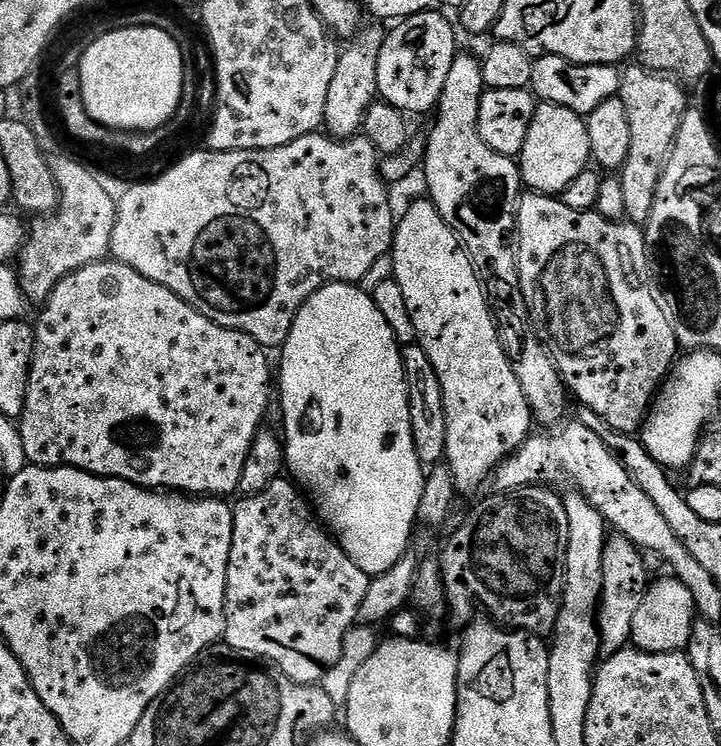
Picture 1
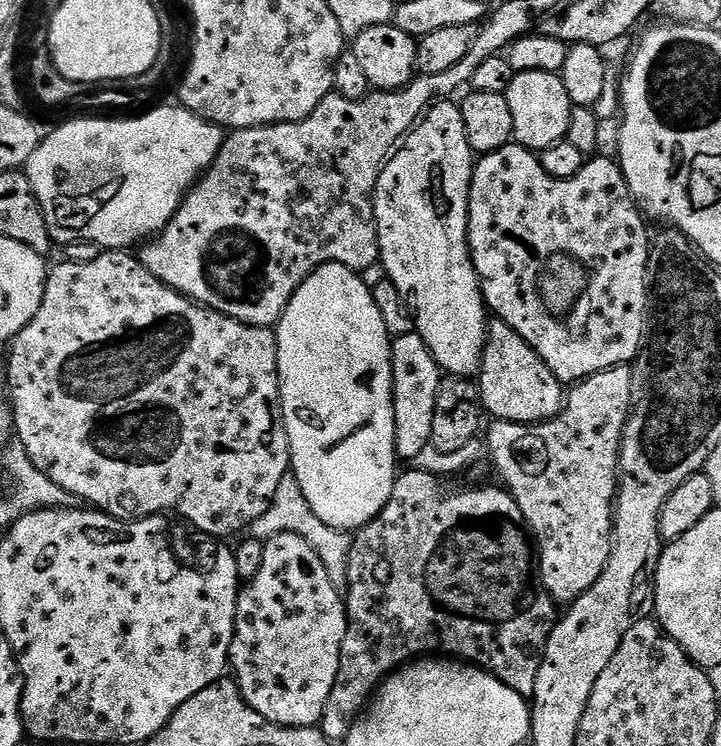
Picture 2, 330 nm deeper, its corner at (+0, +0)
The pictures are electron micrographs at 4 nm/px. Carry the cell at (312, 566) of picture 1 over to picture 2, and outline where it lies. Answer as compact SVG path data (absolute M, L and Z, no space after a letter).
M283 532L267 540L262 554L262 570L258 570L258 574L254 574L254 578L241 587L240 595L236 597L236 633L232 639L230 668L233 673L236 671L234 679L240 685L245 702L271 724L280 724L284 728L311 728L319 725L324 713L324 704L330 698L330 690L334 690L334 682L338 678L342 642L346 638L347 629L348 610L342 599L341 589L336 588L334 582L330 582L330 574L326 574L326 566L322 566L322 558L318 558L314 546L310 546L306 538L293 532Z

